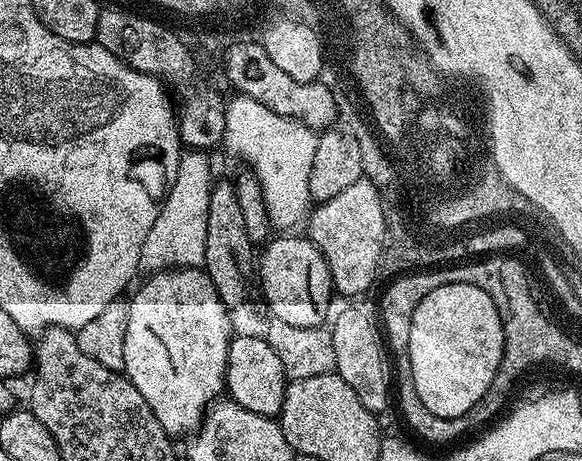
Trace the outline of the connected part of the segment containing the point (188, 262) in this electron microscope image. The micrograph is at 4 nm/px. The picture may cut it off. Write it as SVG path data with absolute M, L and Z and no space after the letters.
M204 150L181 151L178 174L168 187L168 194L160 205L154 226L150 226L150 234L146 234L146 242L142 242L141 273L167 272L169 268L199 268L203 265L206 254L206 210L210 206L210 194L214 185L212 164L208 161L208 156L209 153Z

